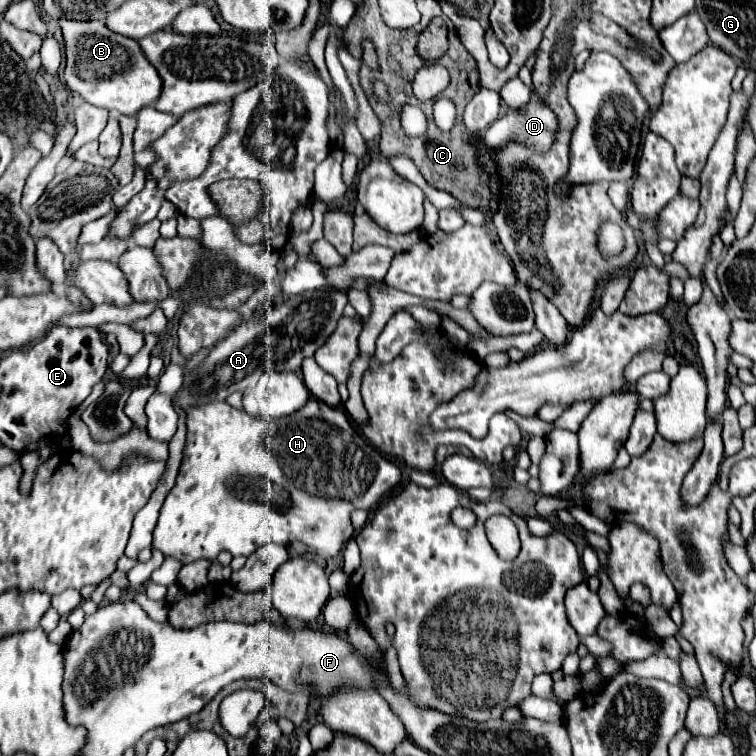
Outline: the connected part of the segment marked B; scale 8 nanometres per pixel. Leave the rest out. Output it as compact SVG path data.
M59 19L59 25L67 45L65 83L73 93L79 93L85 101L97 107L105 107L121 115L137 115L139 109L159 99L163 81L135 39L109 31L103 27L103 21Z

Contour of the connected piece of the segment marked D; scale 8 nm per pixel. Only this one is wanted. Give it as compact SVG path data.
M523 67L519 71L519 79L529 87L531 91L531 99L527 105L523 105L519 111L509 111L507 115L499 117L485 133L483 133L483 143L487 149L501 149L509 143L519 143L529 151L535 153L545 153L549 151L549 147L555 143L555 135L557 135L557 115L551 111L551 107L547 103L543 103L543 99L539 99L533 83L531 83L531 73L527 67Z

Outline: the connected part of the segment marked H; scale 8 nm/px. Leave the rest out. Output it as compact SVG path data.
M311 397L307 401L305 407L301 407L299 411L295 411L295 415L287 415L283 419L267 419L267 415L259 415L253 417L249 413L245 413L245 409L235 409L231 407L227 401L219 401L219 403L205 403L199 407L189 407L187 409L187 443L185 443L185 459L181 463L179 475L177 475L177 483L175 487L169 491L161 511L159 511L159 521L157 527L153 531L153 549L161 551L163 555L175 557L181 563L191 563L195 559L215 559L221 551L229 551L231 555L251 555L257 547L273 541L279 545L289 545L293 541L303 541L305 545L309 545L319 557L323 559L331 559L337 557L339 551L343 549L343 545L353 537L353 525L349 519L349 513L353 509L375 509L381 501L381 497L391 491L401 479L401 469L389 461L387 457L383 457L351 423L349 415L345 411L341 411L339 407L329 407L325 403L321 403L319 399Z

